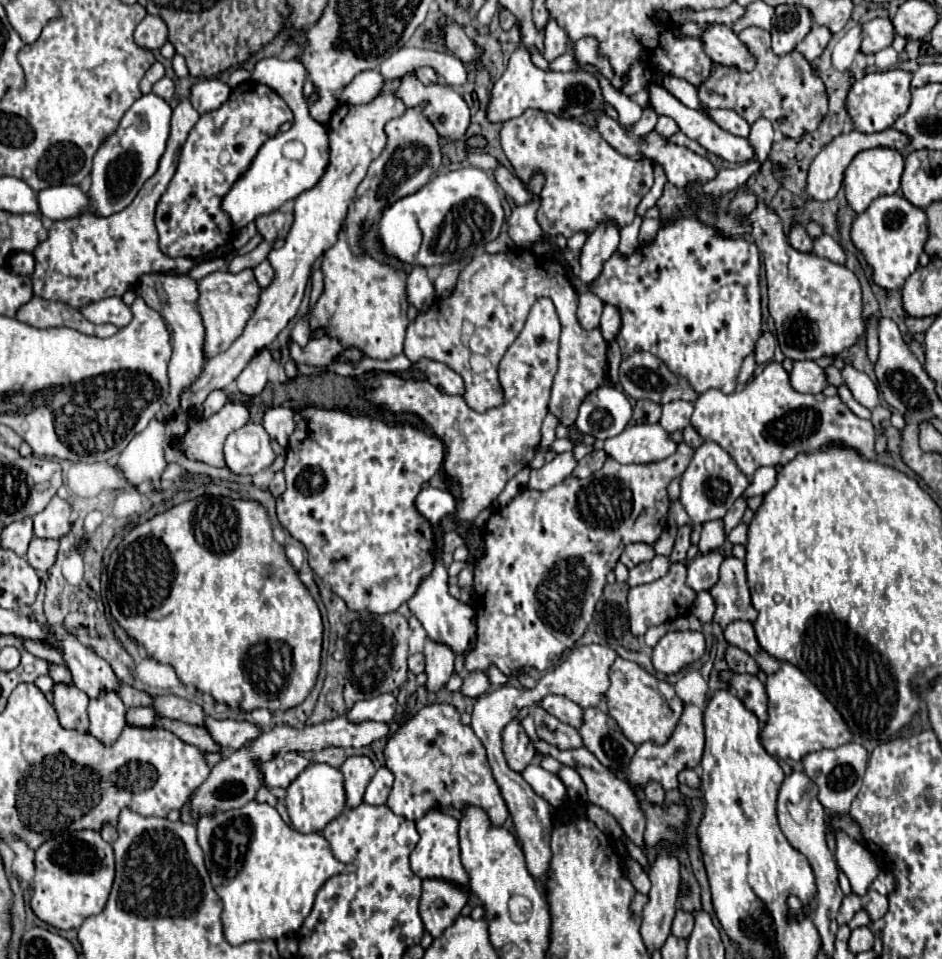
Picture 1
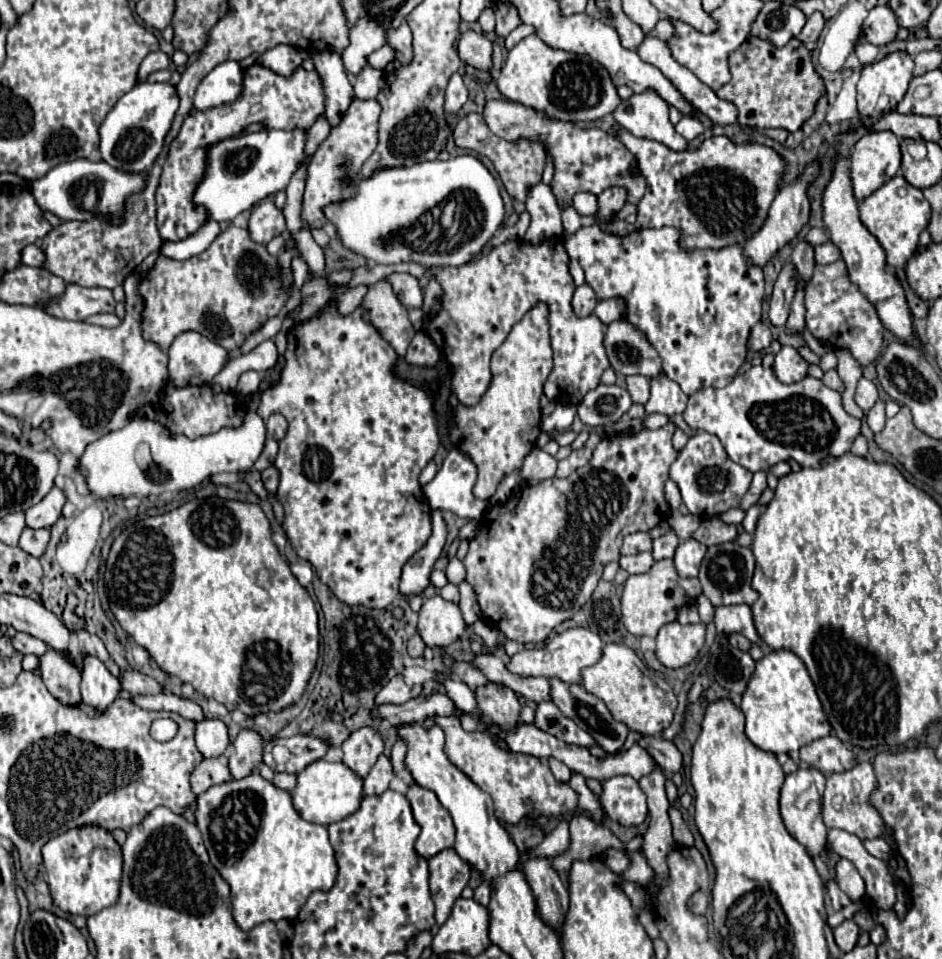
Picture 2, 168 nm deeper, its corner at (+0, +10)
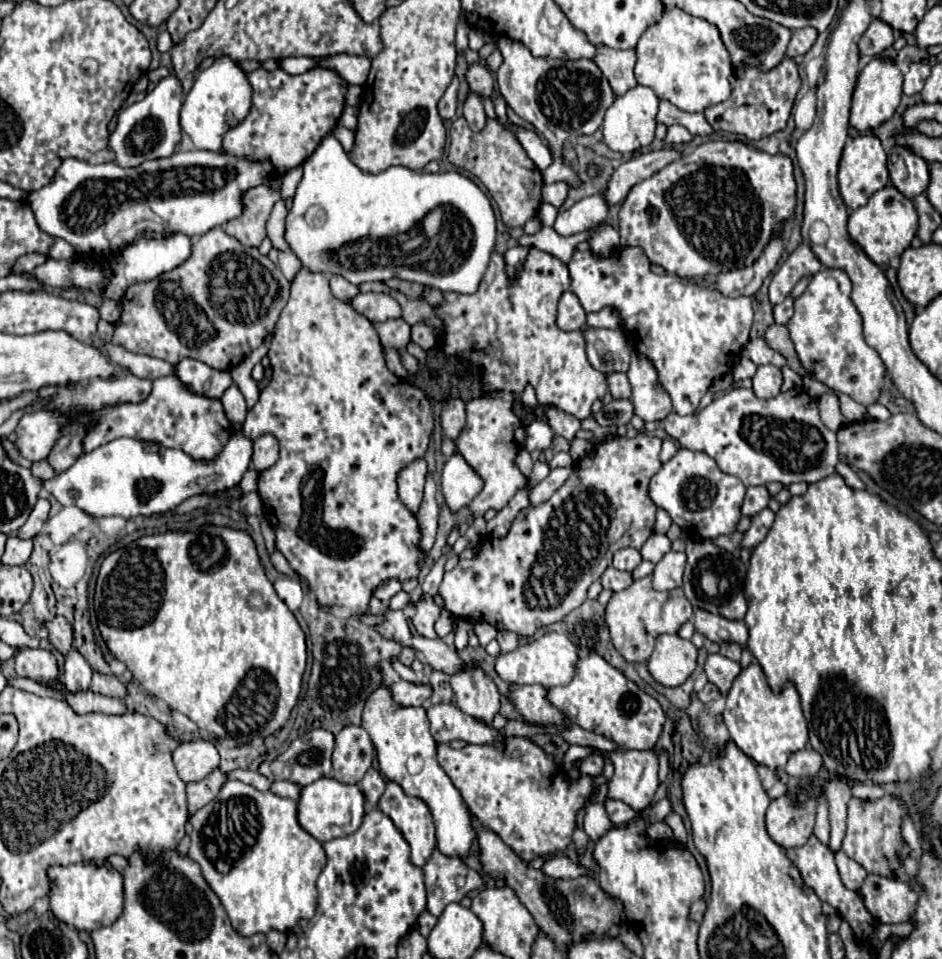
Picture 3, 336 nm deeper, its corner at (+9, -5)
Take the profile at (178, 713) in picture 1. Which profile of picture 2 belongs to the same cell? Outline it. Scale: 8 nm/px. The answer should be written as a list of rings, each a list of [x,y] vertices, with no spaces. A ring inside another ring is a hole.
[[[134,669],[122,671],[120,685],[122,685],[122,689],[126,689],[130,695],[150,695],[150,693],[160,693],[160,691],[164,691],[162,685],[160,685],[156,679],[144,675],[144,673],[140,673],[140,671],[134,671]]]

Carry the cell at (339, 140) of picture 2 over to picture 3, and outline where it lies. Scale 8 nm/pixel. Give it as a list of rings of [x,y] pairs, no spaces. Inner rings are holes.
[[[337,126],[337,130],[335,130],[335,136],[337,136],[337,140],[341,142],[341,146],[345,148],[345,152],[351,152],[353,150],[353,136],[355,136],[355,132],[353,130],[347,130],[345,126]]]

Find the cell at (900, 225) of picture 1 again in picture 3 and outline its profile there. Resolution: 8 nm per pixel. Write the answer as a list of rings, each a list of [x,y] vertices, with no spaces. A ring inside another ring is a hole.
[[[887,184],[879,192],[875,192],[869,202],[849,214],[849,236],[853,242],[857,242],[863,252],[883,268],[889,268],[891,262],[901,258],[901,252],[905,252],[911,246],[911,240],[917,234],[917,210],[909,198],[905,198],[897,188]]]

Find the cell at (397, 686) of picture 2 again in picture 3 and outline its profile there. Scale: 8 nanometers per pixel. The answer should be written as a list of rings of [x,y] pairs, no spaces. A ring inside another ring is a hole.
[[[399,680],[391,686],[391,696],[401,706],[423,706],[423,702],[431,696],[431,686]]]

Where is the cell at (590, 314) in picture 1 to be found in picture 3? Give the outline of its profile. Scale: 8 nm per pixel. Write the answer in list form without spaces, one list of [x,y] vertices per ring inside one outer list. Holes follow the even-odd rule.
[[[565,292],[557,308],[557,326],[561,330],[581,330],[585,328],[585,310],[573,292]]]

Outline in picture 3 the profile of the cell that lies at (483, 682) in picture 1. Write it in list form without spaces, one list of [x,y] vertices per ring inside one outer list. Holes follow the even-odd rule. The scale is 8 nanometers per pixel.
[[[463,618],[457,620],[457,626],[455,626],[455,646],[457,646],[457,650],[467,648],[467,632],[469,632],[469,628],[473,628],[473,622],[463,620]]]

